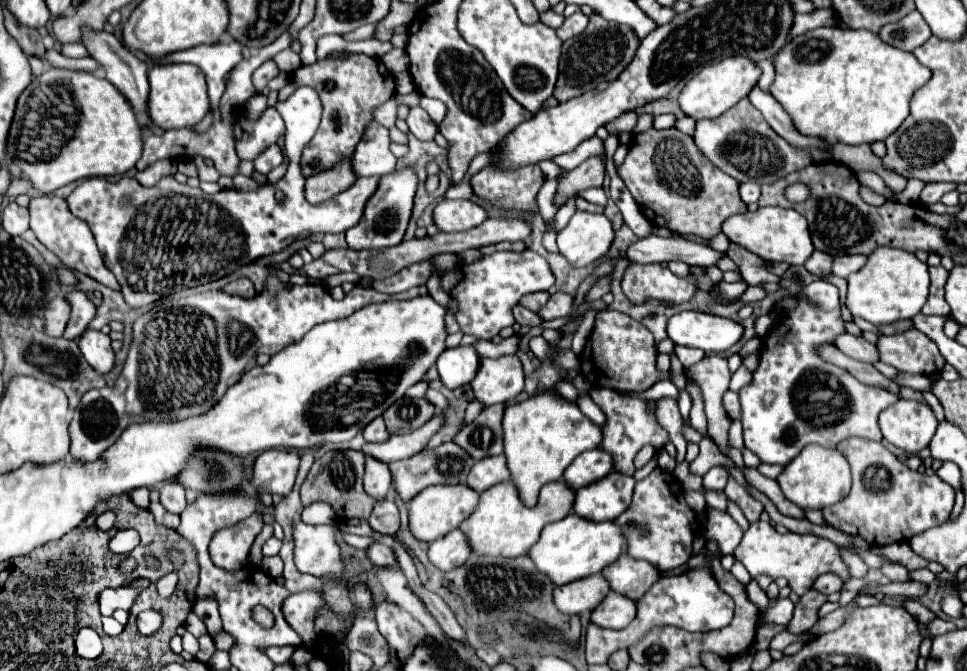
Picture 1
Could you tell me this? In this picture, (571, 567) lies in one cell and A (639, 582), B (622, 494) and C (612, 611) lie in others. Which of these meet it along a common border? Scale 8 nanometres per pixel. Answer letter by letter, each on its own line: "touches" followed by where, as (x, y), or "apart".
A: touches (613, 562)
B: touches (591, 519)
C: apart

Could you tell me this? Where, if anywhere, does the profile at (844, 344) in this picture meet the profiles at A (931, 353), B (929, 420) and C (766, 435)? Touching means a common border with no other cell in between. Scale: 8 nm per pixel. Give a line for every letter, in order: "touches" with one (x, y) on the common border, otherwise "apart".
A: touches (877, 351)
B: apart
C: touches (837, 335)

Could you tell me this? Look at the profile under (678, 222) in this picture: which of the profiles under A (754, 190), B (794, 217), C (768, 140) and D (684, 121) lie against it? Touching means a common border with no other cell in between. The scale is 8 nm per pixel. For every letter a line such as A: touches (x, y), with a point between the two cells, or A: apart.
A: touches (740, 196)
B: touches (731, 215)
C: touches (713, 163)
D: touches (681, 131)

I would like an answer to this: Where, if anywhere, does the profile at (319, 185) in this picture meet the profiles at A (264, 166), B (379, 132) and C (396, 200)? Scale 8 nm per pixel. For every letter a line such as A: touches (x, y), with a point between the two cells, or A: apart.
A: apart
B: touches (352, 168)
C: apart

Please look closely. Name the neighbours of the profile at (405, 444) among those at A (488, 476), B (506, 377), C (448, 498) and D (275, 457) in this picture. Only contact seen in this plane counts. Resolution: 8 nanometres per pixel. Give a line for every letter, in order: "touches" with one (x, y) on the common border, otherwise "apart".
A: apart
B: apart
C: apart
D: apart

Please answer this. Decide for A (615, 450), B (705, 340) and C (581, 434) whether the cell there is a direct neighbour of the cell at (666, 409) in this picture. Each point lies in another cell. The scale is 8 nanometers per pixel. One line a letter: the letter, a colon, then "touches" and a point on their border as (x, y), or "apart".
A: touches (660, 424)
B: apart
C: apart

